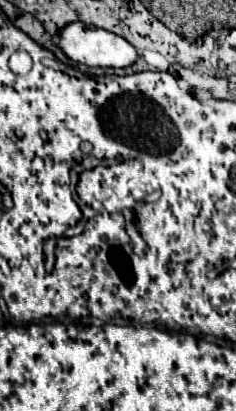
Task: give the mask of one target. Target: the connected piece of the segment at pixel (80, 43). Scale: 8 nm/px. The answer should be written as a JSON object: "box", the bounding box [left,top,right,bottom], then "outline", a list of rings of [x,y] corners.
{"box":[59,22,139,68],"outline":[[[73,22],[59,34],[61,50],[75,62],[101,68],[129,68],[139,60],[139,52],[123,36],[117,36],[83,22]]]}

